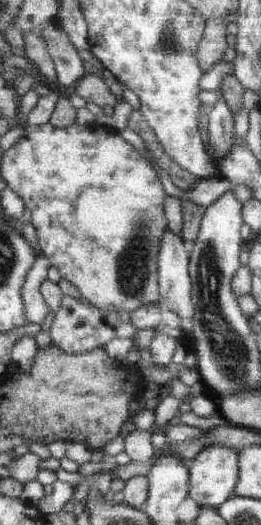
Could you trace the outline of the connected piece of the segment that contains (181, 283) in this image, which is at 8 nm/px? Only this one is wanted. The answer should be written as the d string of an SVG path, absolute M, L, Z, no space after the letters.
M171 233L163 234L157 252L157 282L160 297L157 304L174 312L178 319L192 322L193 300L191 279L188 272L190 255L182 245L182 239Z

